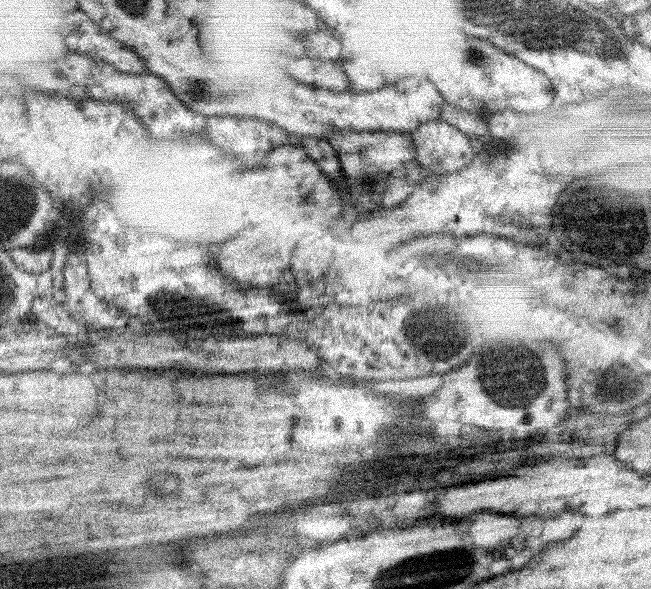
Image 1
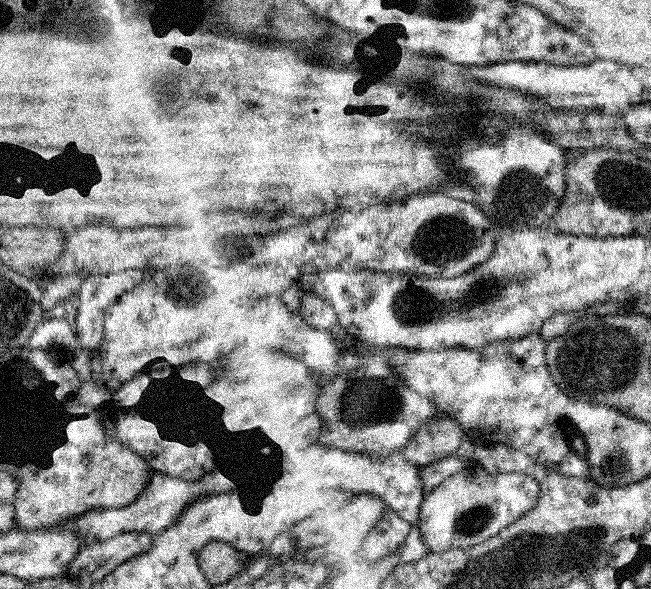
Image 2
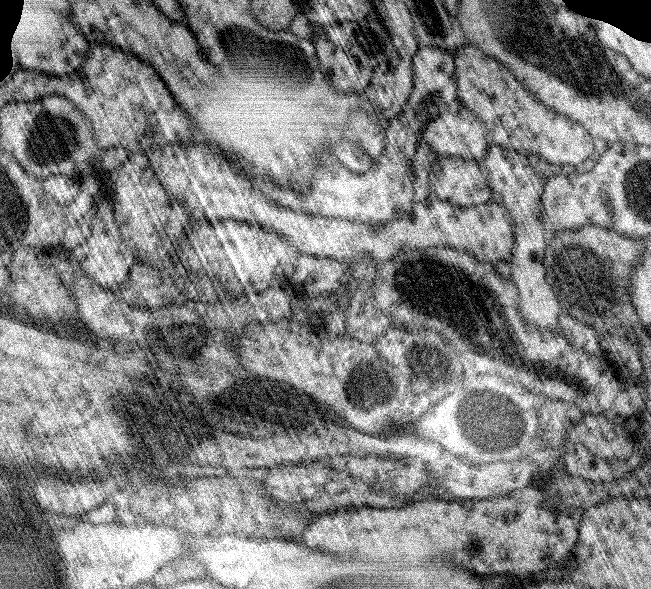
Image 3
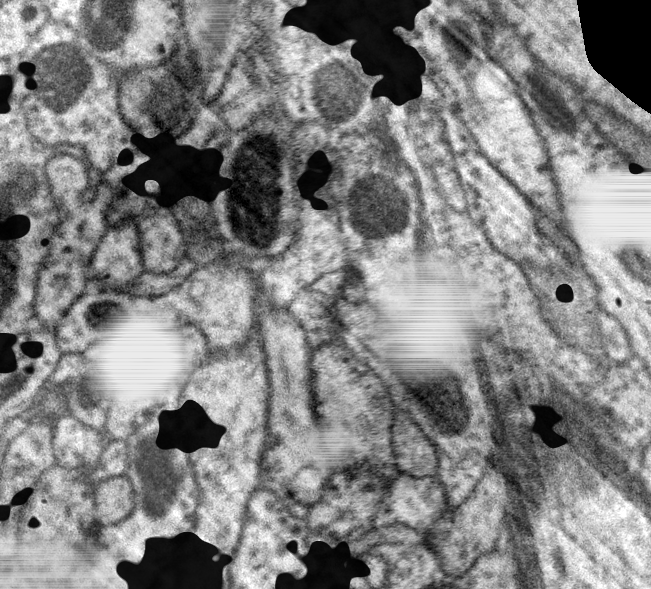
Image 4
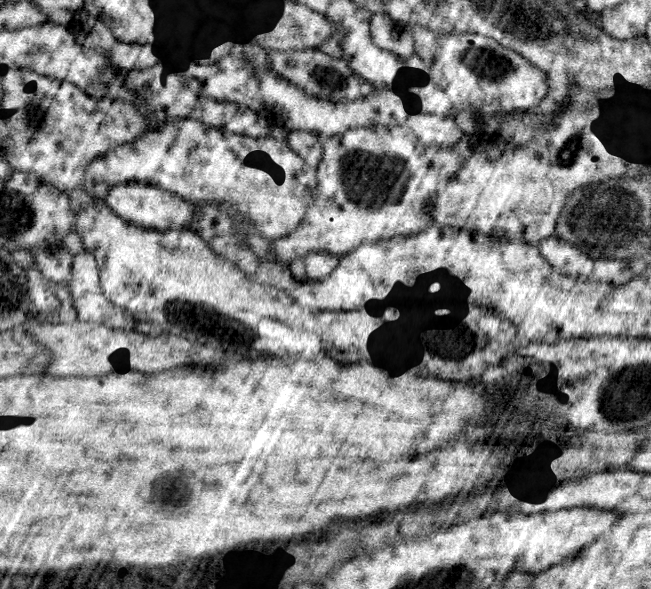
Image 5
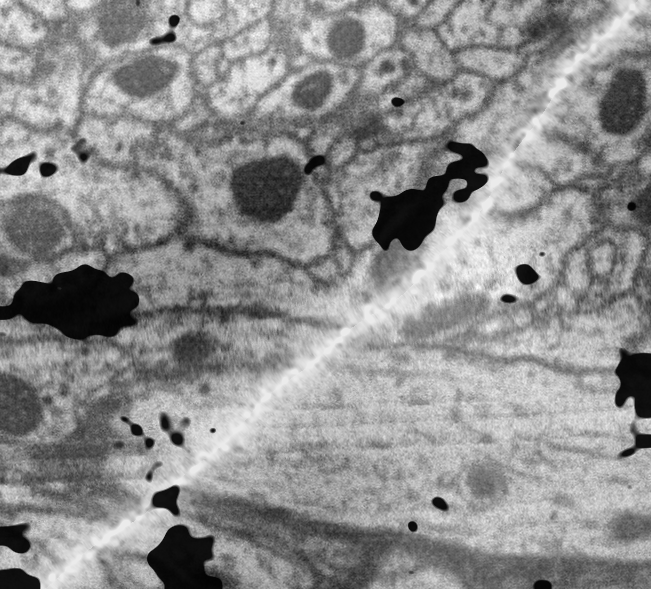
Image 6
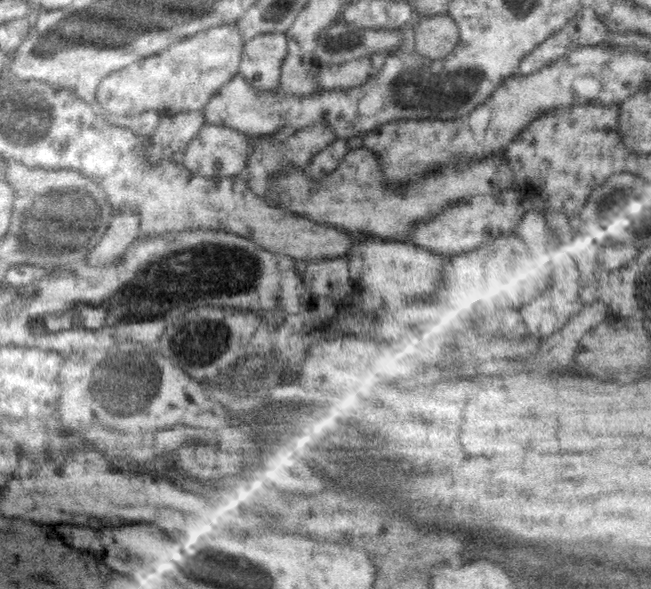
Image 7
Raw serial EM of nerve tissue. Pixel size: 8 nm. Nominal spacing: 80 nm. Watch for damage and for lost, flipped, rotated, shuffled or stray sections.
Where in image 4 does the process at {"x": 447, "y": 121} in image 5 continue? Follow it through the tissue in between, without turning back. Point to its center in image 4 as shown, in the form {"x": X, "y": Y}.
{"x": 163, "y": 246}

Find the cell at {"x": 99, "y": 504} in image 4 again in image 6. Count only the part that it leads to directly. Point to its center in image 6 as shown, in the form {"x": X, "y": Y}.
{"x": 433, "y": 60}

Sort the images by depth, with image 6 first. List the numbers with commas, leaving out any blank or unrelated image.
6, 5, 2, 1, 7, 3, 4

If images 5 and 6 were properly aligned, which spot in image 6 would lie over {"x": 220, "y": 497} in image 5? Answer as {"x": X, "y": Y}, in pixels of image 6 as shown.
{"x": 438, "y": 489}

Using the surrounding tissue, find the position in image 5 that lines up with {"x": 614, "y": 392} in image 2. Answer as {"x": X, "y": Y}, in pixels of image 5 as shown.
{"x": 616, "y": 185}

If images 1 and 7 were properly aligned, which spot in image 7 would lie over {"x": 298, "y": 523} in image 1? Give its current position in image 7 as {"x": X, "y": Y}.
{"x": 348, "y": 522}

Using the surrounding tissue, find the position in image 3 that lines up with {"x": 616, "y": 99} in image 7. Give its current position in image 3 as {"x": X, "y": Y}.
{"x": 87, "y": 27}

